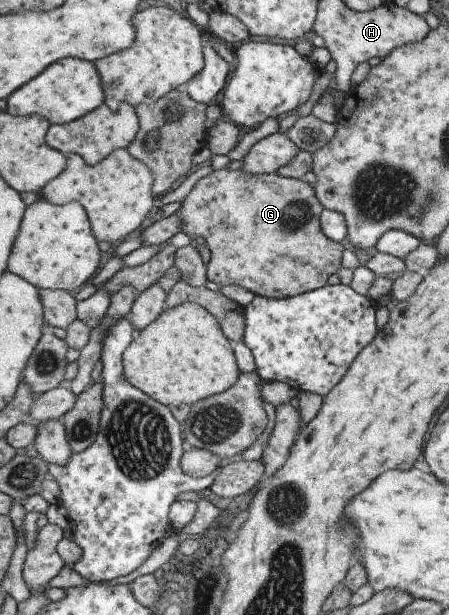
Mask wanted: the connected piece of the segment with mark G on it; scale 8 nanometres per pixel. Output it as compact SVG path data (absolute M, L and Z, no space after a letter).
M224 168L199 179L175 213L182 221L180 230L191 238L202 236L209 248L210 259L205 266L207 280L220 287L238 285L254 294L274 299L323 287L328 276L341 267L342 246L320 232L318 216L321 209L313 187L302 178L291 179L273 173L253 175Z

